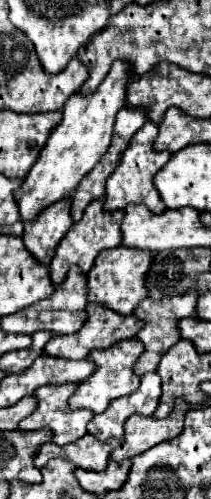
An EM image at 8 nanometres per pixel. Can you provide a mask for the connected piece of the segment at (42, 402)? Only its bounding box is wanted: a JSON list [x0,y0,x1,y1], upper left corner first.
[19,383,95,445]

